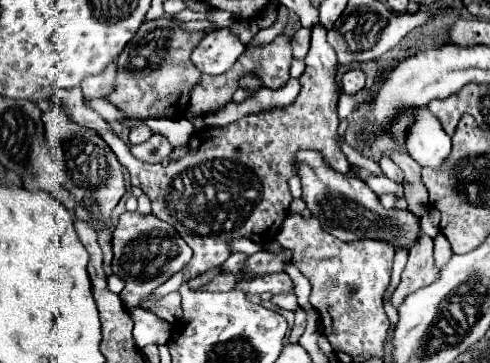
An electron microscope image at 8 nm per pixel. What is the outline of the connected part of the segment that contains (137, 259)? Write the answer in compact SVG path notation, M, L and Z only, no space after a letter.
M140 213L120 215L120 223L114 227L112 233L112 249L114 249L112 271L114 275L126 281L126 287L120 293L120 297L128 309L140 305L142 299L146 299L158 285L162 285L174 273L184 269L190 261L190 247L186 245L186 241L182 241L182 237L176 233L174 227L166 225L158 217Z

